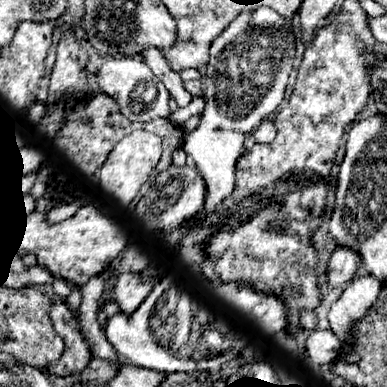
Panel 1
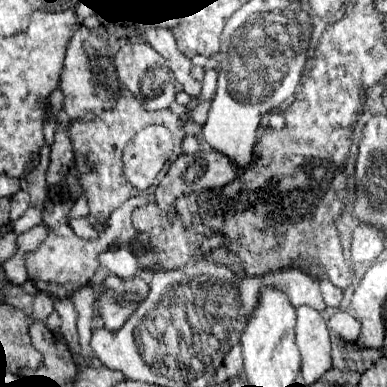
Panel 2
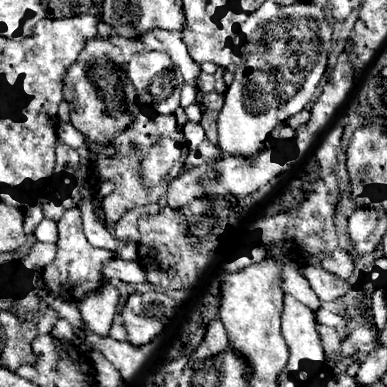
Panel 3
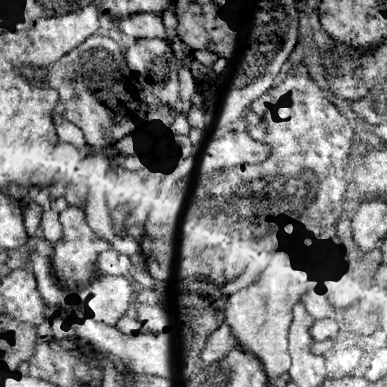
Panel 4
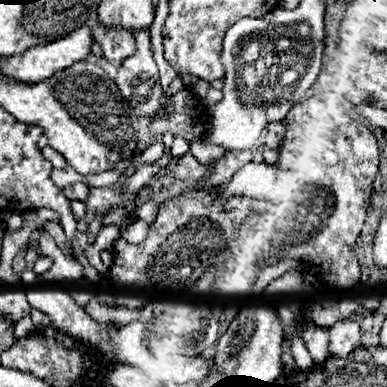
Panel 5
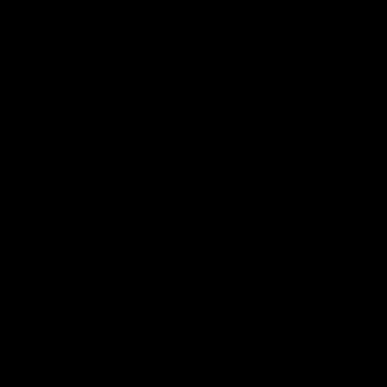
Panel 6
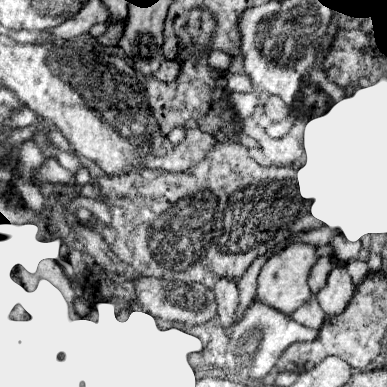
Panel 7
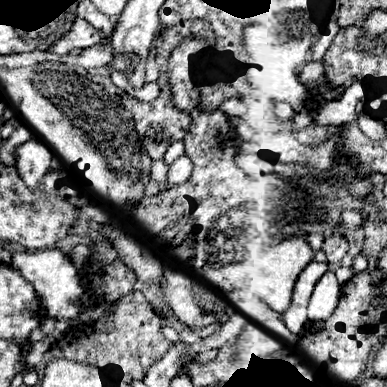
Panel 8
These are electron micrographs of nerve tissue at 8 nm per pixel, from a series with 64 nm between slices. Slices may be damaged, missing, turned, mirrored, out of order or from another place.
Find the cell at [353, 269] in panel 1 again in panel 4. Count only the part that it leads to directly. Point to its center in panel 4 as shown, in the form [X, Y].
[372, 222]

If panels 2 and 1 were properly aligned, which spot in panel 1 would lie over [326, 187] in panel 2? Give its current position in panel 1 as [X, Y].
[311, 202]

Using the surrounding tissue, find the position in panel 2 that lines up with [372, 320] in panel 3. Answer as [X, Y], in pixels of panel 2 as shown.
[378, 324]

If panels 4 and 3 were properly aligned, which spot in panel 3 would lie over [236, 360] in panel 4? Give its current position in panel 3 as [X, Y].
[230, 348]

